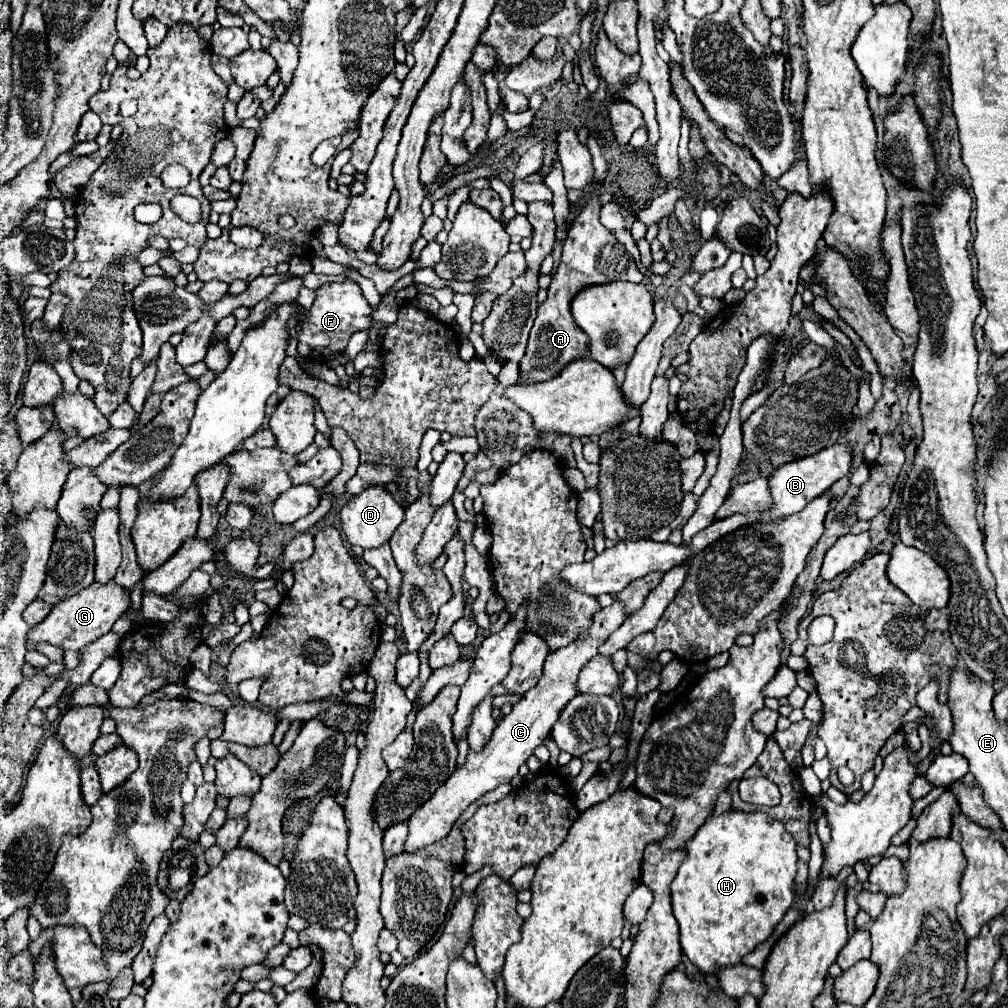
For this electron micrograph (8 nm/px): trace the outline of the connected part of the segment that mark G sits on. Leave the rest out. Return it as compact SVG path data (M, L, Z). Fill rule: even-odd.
M113 580L109 584L93 582L79 594L57 602L53 606L53 610L49 612L49 616L43 622L39 622L35 628L29 630L27 644L33 646L39 642L47 642L47 644L59 646L63 650L83 650L87 644L95 642L103 634L111 632L111 626L123 614L123 610L127 610L127 606L129 606L127 592L121 586L117 586Z

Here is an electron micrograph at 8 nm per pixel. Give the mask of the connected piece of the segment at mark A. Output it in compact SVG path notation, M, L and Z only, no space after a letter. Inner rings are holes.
M593 182L591 186L593 186L591 200L587 202L587 206L581 210L581 214L573 222L573 226L567 234L567 240L563 244L561 264L549 286L547 300L543 304L539 304L537 318L535 318L535 324L529 334L529 344L527 344L525 356L521 358L519 364L506 363L502 367L501 373L496 376L500 384L497 385L494 392L499 396L502 396L509 386L518 382L519 374L525 376L529 382L545 382L545 380L555 378L569 362L585 358L589 354L589 338L575 324L575 320L571 316L571 302L583 288L595 286L595 284L609 284L609 282L617 282L617 280L637 284L637 282L643 282L643 278L645 278L637 270L635 260L625 250L625 246L619 244L605 226L601 226L601 222L599 222L599 208L601 208L599 182Z

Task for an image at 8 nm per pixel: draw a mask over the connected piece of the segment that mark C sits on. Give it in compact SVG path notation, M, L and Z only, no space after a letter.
M615 600L611 608L603 608L593 616L593 626L585 634L581 634L573 644L559 648L547 656L543 666L543 676L537 682L537 686L531 688L531 692L527 692L527 696L523 696L513 706L513 710L499 720L495 732L491 734L491 740L487 740L487 744L479 752L469 750L465 764L457 766L457 770L451 774L451 780L447 780L447 784L443 784L443 788L439 788L439 792L435 792L435 796L431 796L431 800L427 800L415 812L415 816L411 816L409 836L403 844L405 852L417 852L445 838L447 832L453 828L455 820L467 810L469 804L473 804L479 796L491 792L499 784L509 782L519 772L519 766L527 762L533 750L539 744L543 744L543 740L551 734L553 724L559 720L559 710L563 710L563 706L571 700L571 696L577 696L575 684L581 668L593 656L599 654L597 648L607 640L607 636L613 630L617 630L623 624L623 620L625 620L623 604Z

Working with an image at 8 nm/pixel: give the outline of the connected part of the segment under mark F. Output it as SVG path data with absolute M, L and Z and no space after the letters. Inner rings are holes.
M343 280L343 282L333 282L321 286L321 290L315 292L315 302L309 310L303 310L303 322L301 322L301 332L297 336L297 352L305 360L313 362L329 362L335 356L343 354L347 348L347 342L353 332L367 330L371 326L371 306L361 294L361 288L353 280Z

